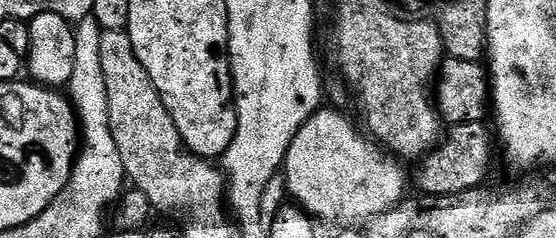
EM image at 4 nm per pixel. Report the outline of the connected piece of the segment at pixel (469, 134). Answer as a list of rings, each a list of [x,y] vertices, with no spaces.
[[[485,123],[456,124],[434,151],[421,157],[418,173],[412,180],[418,183],[417,191],[428,196],[455,196],[473,188],[483,187],[490,176],[490,167],[496,156],[496,140]]]

